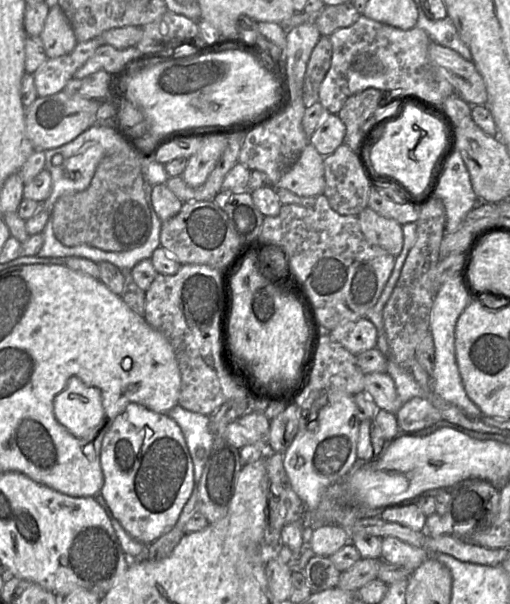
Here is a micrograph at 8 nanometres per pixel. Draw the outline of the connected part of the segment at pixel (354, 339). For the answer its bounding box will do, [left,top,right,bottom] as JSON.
[326,318,377,355]

